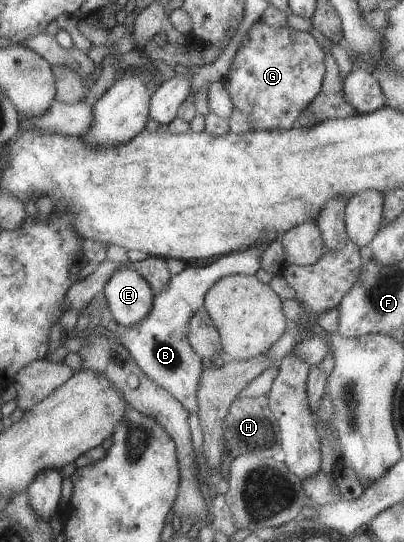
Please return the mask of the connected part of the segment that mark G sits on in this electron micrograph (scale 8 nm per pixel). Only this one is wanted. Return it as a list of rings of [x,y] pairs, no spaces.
[[[257,21],[244,35],[228,72],[227,91],[235,109],[254,121],[254,130],[288,130],[300,125],[300,116],[312,99],[323,89],[326,76],[325,53],[311,32],[269,27]]]

